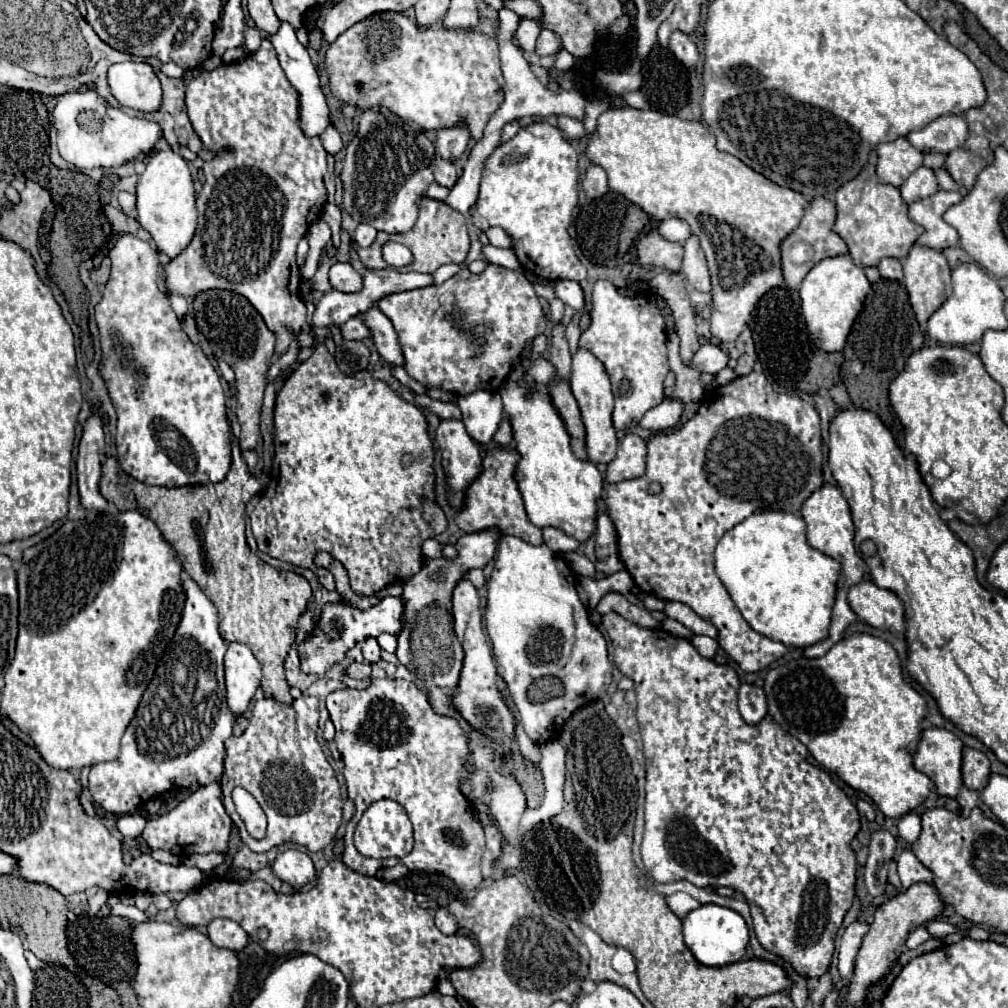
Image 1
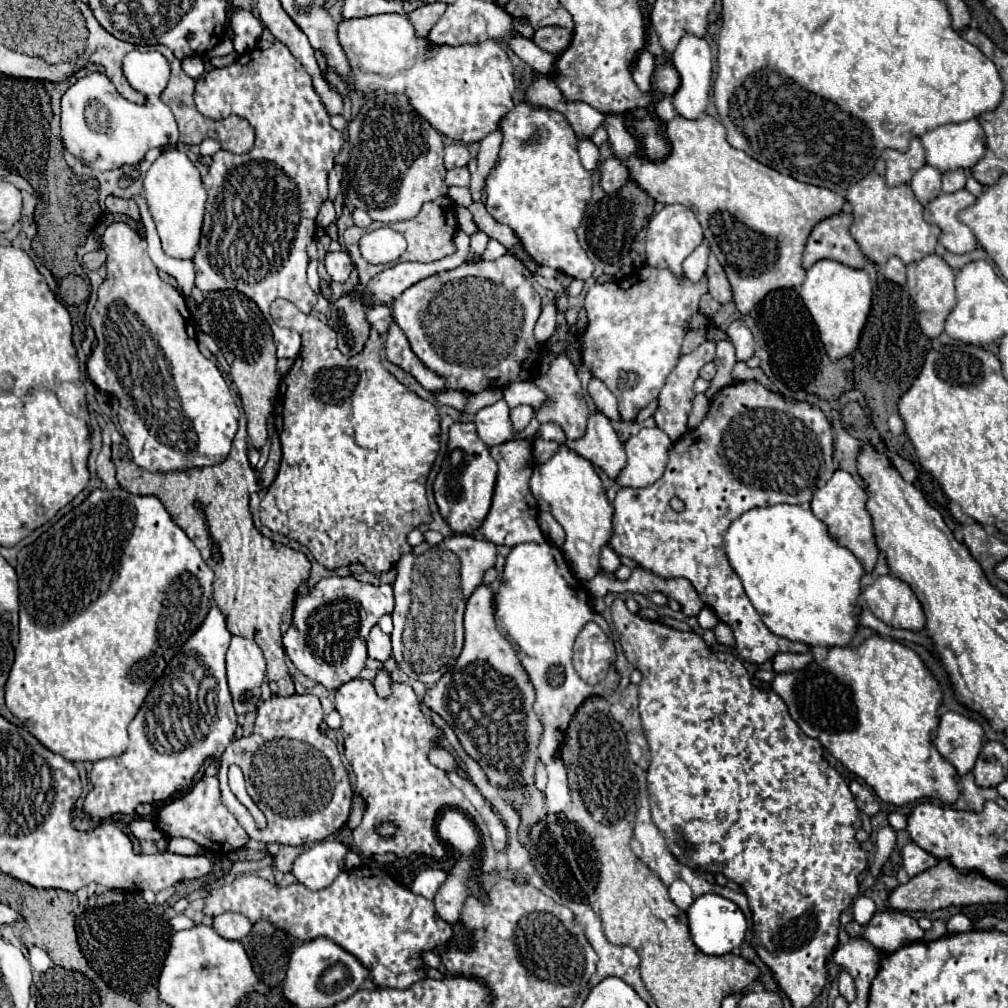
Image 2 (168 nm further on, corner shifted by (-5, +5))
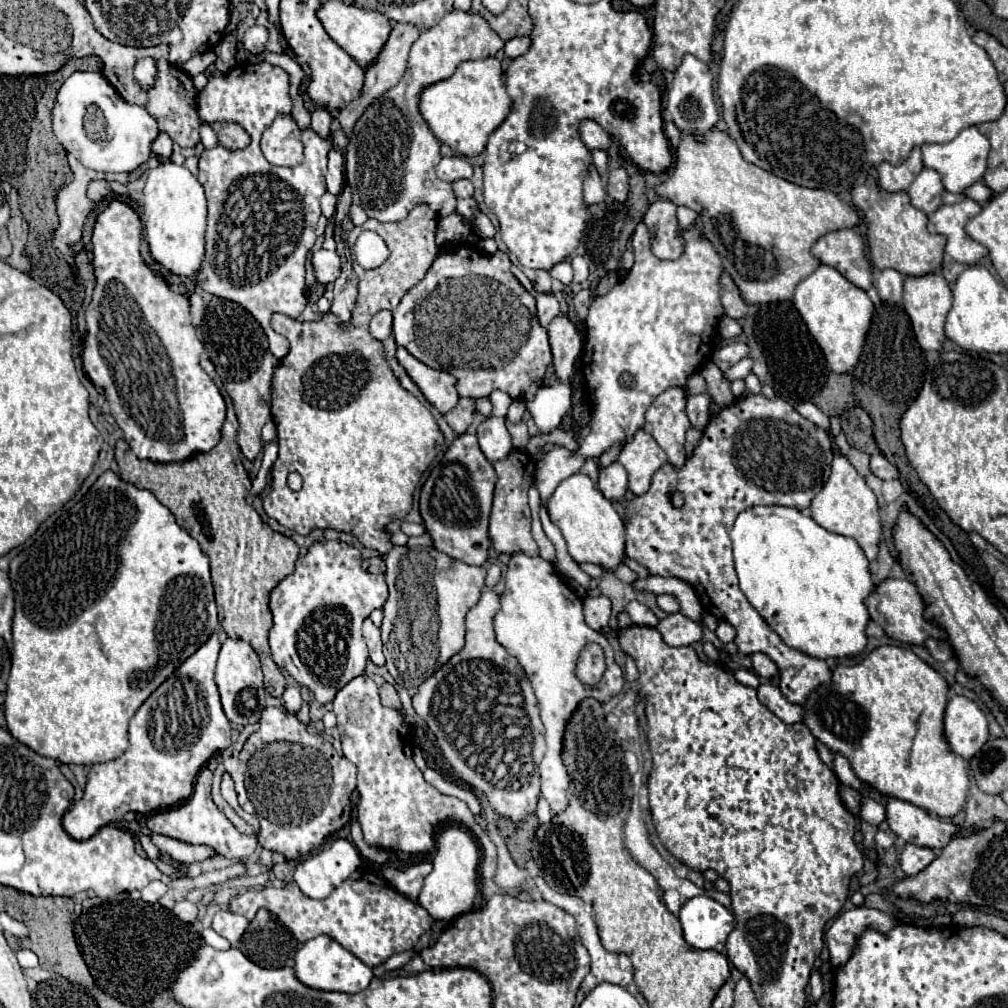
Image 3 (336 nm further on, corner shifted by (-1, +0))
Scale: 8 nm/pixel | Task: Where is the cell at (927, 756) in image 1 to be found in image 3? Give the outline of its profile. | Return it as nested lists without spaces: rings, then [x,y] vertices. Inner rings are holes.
[[[965,696],[951,698],[945,710],[945,740],[949,750],[963,760],[971,760],[987,738],[987,718],[979,706]]]

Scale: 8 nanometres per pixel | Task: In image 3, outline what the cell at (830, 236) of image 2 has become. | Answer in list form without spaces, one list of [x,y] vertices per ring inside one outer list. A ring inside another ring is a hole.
[[[853,228],[835,230],[835,232],[821,236],[813,244],[811,254],[821,264],[827,264],[839,270],[851,284],[863,290],[871,286],[873,276],[869,270],[869,262],[865,258],[863,240]]]

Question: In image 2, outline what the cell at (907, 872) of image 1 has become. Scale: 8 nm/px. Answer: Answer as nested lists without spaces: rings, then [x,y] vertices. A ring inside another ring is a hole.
[[[909,841],[903,849],[901,849],[901,857],[903,857],[903,867],[907,871],[909,877],[915,877],[931,867],[937,865],[937,857],[933,857],[931,853],[927,853],[925,849],[921,849],[919,845],[915,845],[913,841]]]

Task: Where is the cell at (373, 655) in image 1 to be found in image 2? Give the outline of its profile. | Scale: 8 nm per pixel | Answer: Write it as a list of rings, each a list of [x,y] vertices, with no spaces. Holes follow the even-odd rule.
[[[375,625],[369,633],[367,639],[367,649],[369,649],[369,657],[377,659],[377,661],[387,661],[391,657],[391,641],[389,635],[383,633],[379,629],[379,625]]]

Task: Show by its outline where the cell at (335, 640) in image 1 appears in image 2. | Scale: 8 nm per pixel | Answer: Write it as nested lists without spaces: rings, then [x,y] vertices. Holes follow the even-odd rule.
[[[331,575],[313,587],[303,585],[303,591],[295,597],[293,621],[281,637],[283,651],[305,677],[321,683],[325,689],[339,689],[365,667],[365,639],[379,617],[391,613],[393,605],[393,589],[389,583],[371,585],[353,575]]]

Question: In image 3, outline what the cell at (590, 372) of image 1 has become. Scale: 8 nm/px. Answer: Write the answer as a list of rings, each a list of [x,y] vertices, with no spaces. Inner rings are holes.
[[[619,462],[599,468],[599,490],[607,500],[623,500],[627,492],[627,472]]]

